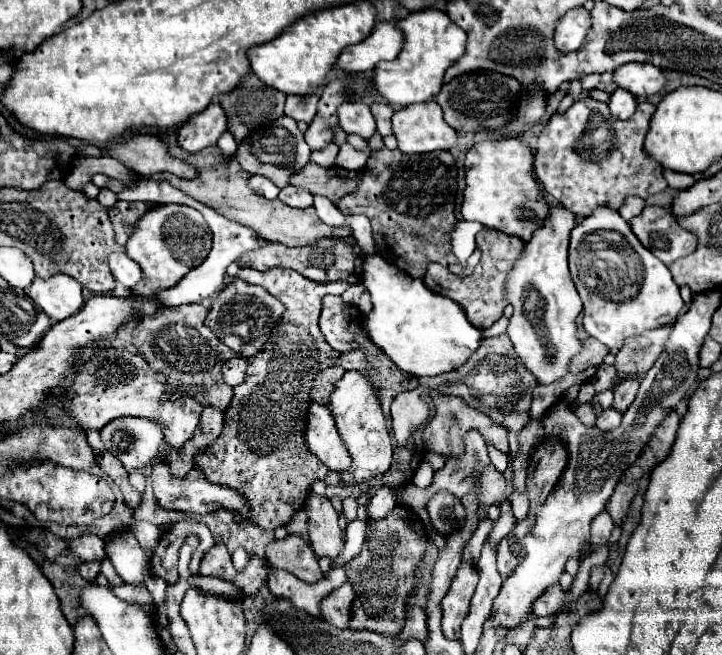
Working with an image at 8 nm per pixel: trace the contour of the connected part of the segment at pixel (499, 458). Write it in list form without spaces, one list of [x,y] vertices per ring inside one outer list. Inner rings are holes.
[[[488,444],[488,452],[490,452],[490,460],[492,460],[494,468],[496,468],[496,470],[500,470],[500,472],[504,472],[504,470],[508,468],[508,456],[506,456],[506,454],[502,454],[500,450],[496,450],[496,448],[494,448],[494,446],[490,446],[490,444]]]

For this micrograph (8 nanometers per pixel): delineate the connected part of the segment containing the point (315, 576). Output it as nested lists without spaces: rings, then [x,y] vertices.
[[[288,534],[282,540],[272,540],[270,546],[266,546],[266,560],[268,558],[270,566],[284,568],[304,582],[318,582],[324,578],[318,566],[318,556],[312,552],[310,544],[296,534]]]

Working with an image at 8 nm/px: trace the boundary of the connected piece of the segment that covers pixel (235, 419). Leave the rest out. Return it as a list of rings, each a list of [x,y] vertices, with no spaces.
[[[245,268],[238,278],[266,288],[286,306],[286,314],[282,314],[278,326],[274,326],[274,334],[264,350],[248,358],[246,378],[234,388],[234,398],[226,408],[222,434],[206,450],[196,454],[194,462],[202,466],[210,482],[230,486],[246,496],[254,524],[274,530],[288,524],[288,520],[304,508],[312,484],[324,480],[330,472],[328,466],[308,450],[304,440],[314,376],[328,366],[368,370],[370,362],[362,350],[346,354],[330,350],[318,328],[322,296],[342,294],[350,284],[330,282],[318,286],[288,268],[270,268],[266,272]]]

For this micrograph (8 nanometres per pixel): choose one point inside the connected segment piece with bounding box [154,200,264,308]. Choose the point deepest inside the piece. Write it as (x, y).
(232, 240)

